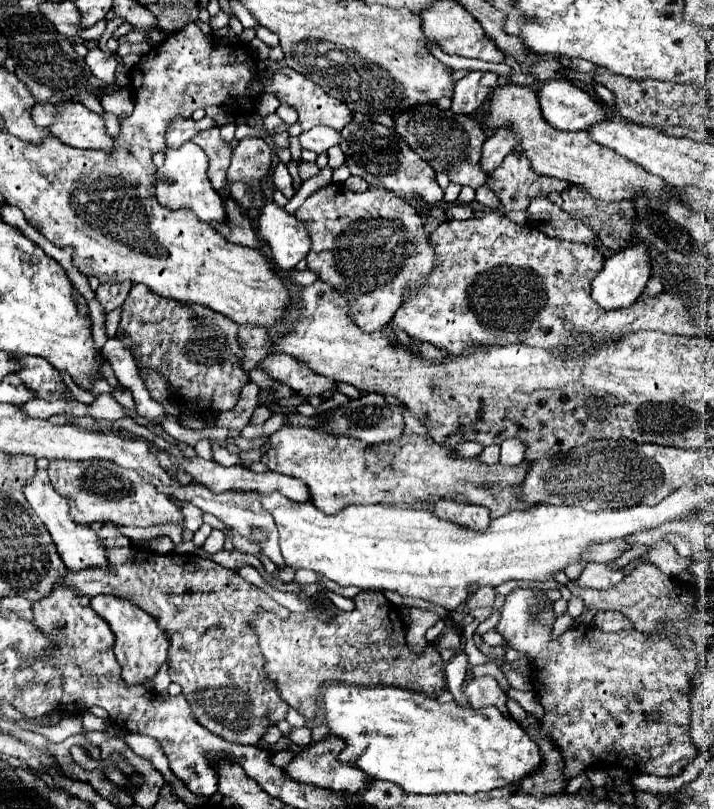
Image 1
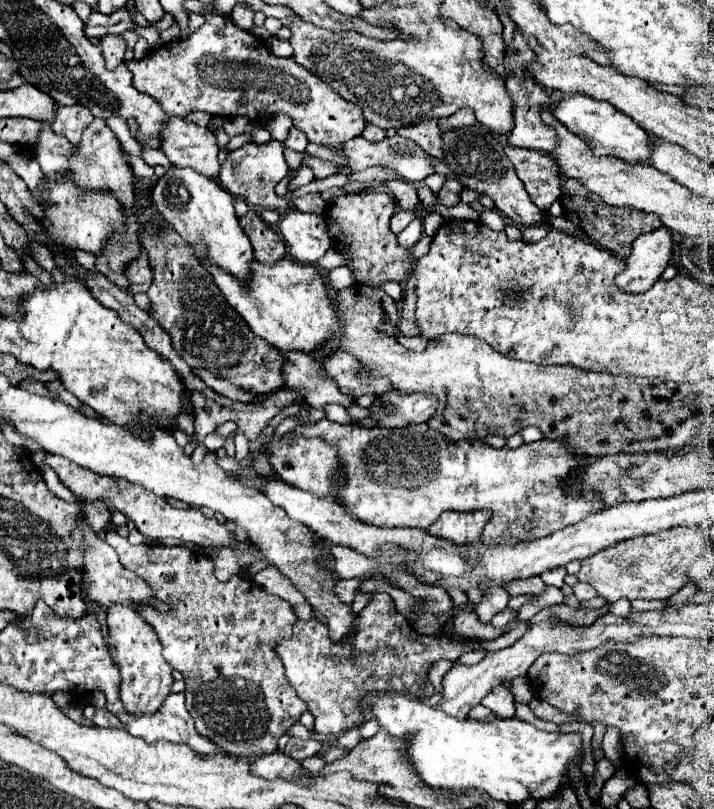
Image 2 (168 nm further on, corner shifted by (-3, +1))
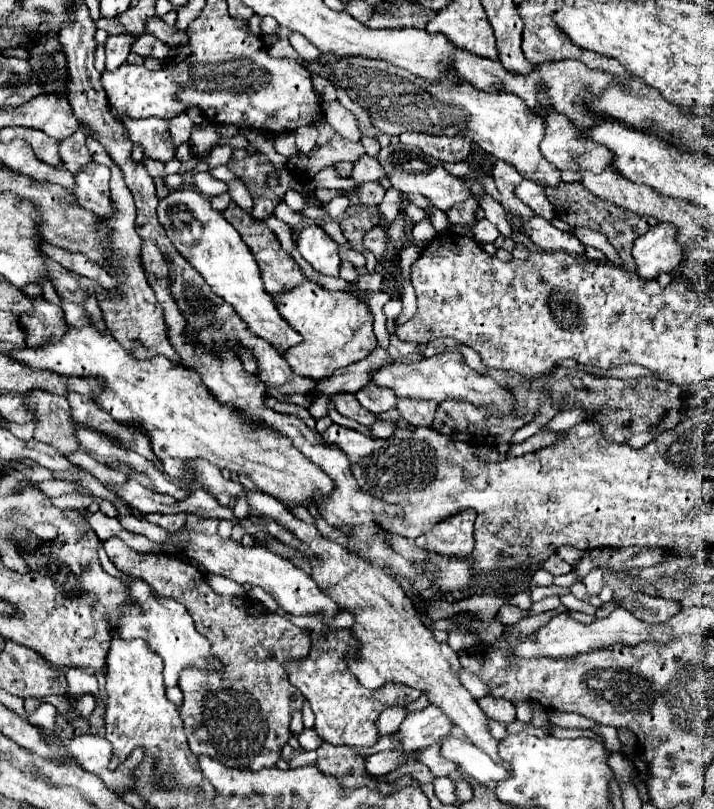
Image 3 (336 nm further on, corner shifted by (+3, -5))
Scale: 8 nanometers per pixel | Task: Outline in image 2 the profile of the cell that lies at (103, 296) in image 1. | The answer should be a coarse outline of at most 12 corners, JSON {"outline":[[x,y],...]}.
{"outline":[[148,257],[128,265],[128,293],[146,293],[152,285]]}

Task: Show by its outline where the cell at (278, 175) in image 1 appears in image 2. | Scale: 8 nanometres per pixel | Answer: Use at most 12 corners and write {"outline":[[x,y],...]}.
{"outline":[[318,193],[296,198],[294,205],[304,213],[322,215],[326,201]]}

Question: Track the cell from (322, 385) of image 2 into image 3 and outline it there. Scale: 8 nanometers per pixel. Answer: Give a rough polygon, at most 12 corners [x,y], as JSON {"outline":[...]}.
{"outline":[[340,393],[334,405],[342,415],[370,427],[376,415],[352,393]]}

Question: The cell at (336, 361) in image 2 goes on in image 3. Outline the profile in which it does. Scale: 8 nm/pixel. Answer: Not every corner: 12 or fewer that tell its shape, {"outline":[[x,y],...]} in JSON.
{"outline":[[458,351],[392,363],[372,383],[398,397],[446,397],[510,413],[514,397]]}

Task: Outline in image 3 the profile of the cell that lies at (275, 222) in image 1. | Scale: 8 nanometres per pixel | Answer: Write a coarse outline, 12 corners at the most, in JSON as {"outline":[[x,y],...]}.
{"outline":[[320,225],[298,233],[302,257],[322,275],[338,277],[338,243]]}

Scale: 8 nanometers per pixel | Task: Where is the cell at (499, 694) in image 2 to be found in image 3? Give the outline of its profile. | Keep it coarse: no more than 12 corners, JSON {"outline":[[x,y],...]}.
{"outline":[[478,699],[480,709],[498,723],[512,723],[516,707],[508,699]]}

